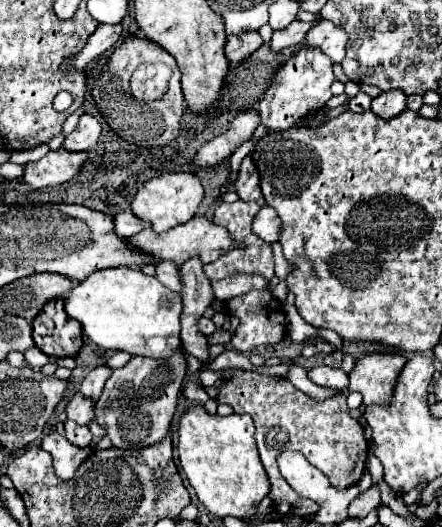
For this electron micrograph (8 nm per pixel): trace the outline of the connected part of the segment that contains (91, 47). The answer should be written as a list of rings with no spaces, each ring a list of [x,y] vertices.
[[[99,24],[99,28],[89,36],[85,46],[77,54],[73,54],[61,62],[61,70],[63,72],[85,70],[89,62],[93,62],[95,58],[99,58],[101,54],[105,54],[107,50],[111,50],[117,44],[117,40],[121,38],[121,30],[123,30],[121,24],[115,24],[115,26]]]

